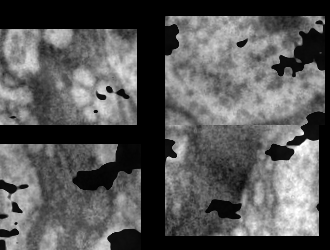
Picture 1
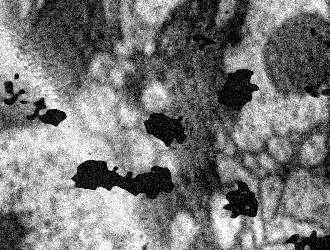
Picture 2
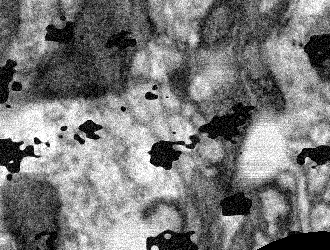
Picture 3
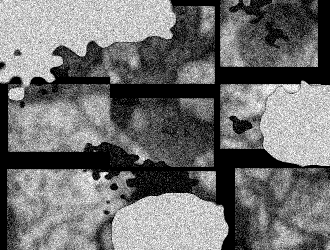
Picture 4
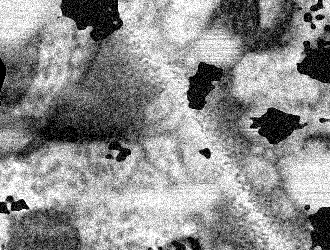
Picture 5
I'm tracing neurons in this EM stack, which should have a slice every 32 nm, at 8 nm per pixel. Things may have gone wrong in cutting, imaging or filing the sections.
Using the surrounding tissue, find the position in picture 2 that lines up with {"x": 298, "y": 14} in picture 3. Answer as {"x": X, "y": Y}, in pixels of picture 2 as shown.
{"x": 255, "y": 25}

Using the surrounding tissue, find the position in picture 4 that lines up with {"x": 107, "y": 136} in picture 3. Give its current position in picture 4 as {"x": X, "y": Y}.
{"x": 61, "y": 140}

